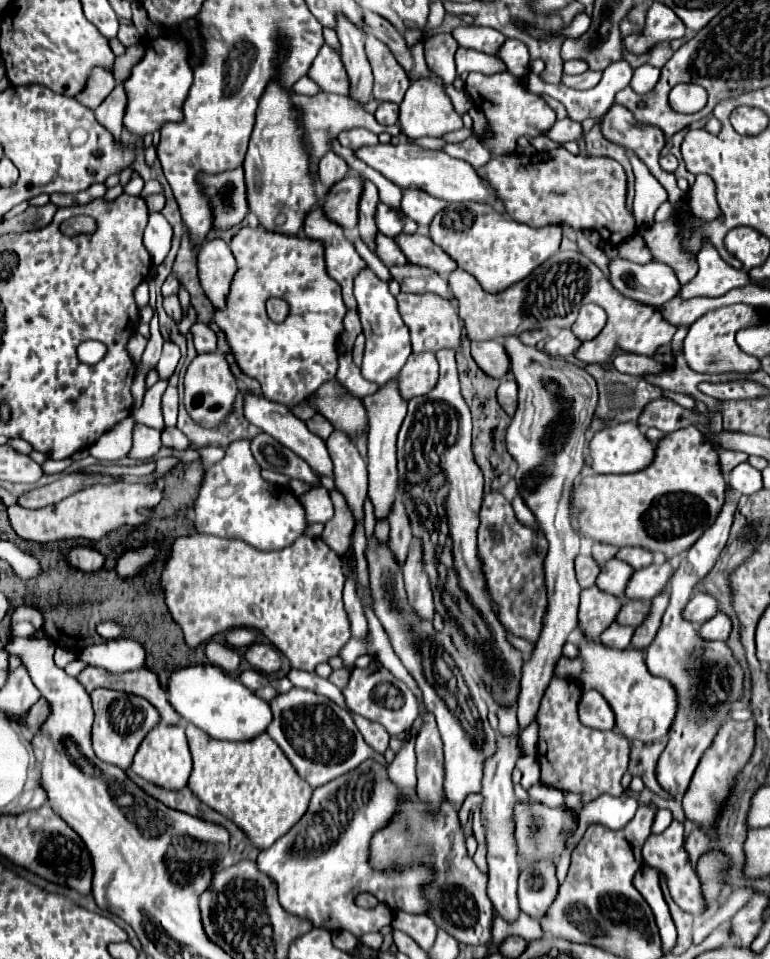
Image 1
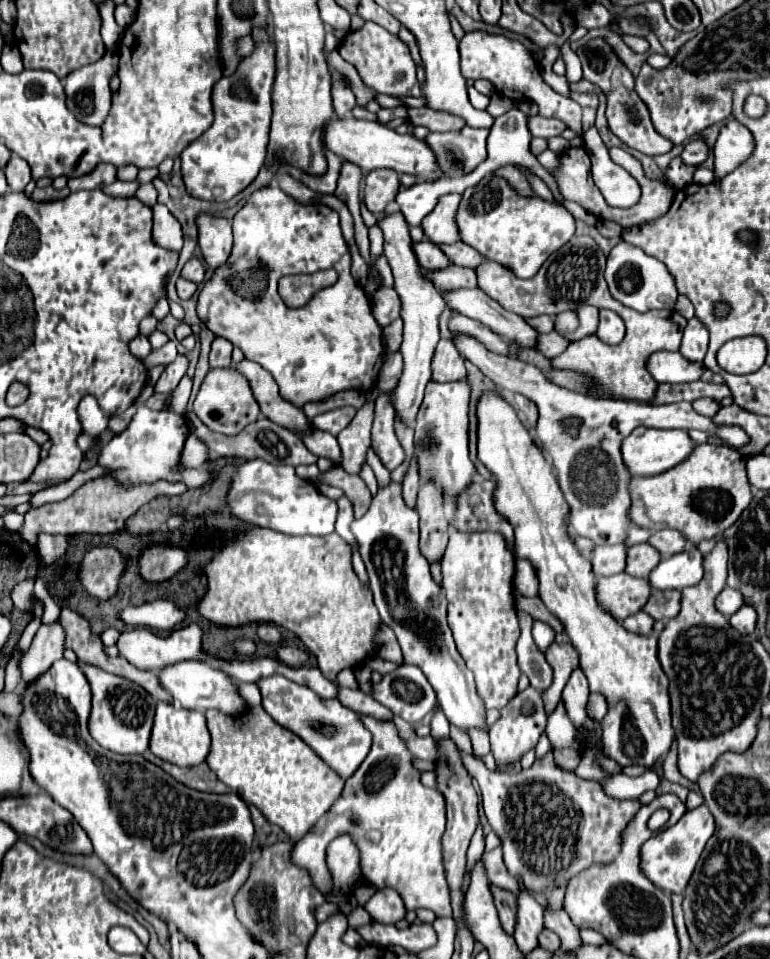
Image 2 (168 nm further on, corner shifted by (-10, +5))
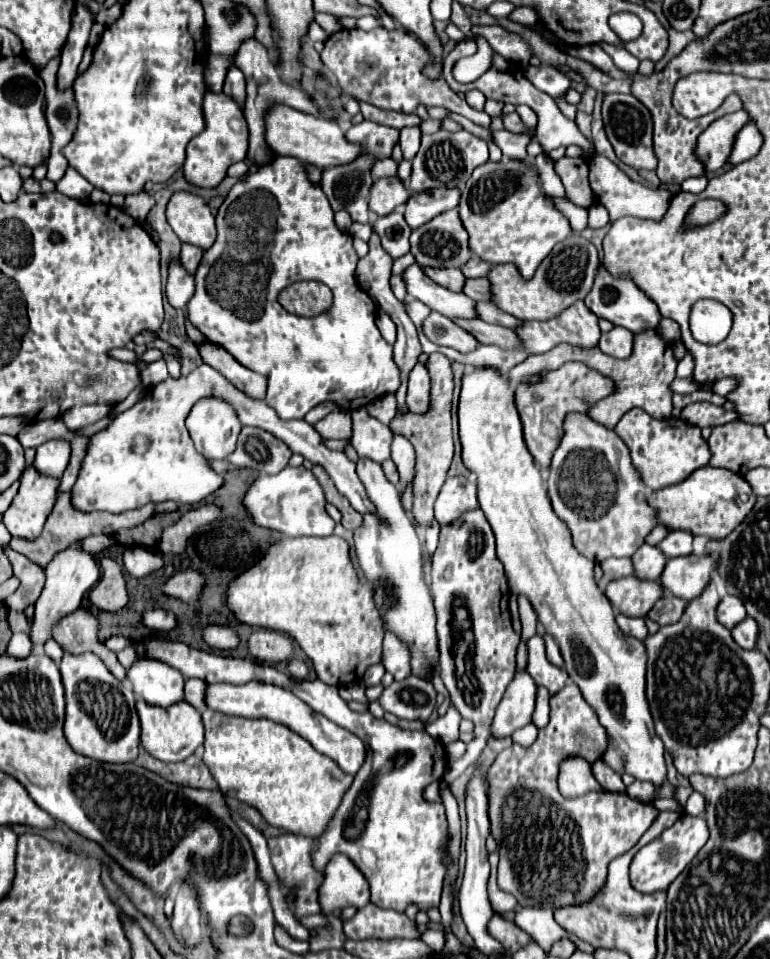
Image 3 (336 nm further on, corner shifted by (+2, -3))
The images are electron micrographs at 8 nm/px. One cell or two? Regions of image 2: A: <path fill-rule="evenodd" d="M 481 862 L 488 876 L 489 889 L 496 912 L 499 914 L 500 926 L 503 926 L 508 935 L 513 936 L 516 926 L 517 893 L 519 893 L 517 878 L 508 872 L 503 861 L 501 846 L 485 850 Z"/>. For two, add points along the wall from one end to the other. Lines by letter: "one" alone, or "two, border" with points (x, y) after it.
A: two, border (489, 882), (501, 888), (511, 890), (516, 894)

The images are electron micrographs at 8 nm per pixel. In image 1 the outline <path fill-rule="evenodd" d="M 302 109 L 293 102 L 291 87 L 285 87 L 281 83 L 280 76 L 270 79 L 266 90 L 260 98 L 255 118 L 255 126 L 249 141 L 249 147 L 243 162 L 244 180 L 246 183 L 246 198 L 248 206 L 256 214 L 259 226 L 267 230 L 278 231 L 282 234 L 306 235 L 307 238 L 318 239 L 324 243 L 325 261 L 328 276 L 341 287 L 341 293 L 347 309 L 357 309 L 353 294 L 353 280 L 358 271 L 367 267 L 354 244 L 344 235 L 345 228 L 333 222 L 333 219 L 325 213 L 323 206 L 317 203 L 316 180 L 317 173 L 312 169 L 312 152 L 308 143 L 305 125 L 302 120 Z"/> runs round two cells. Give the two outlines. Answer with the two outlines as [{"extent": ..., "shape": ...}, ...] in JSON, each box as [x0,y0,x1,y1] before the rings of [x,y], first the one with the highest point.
[{"extent":[243,76,317,235],"shape":[[[280,76],[270,79],[260,98],[255,118],[255,126],[249,141],[249,147],[243,162],[246,198],[248,206],[256,214],[259,226],[282,234],[299,235],[307,211],[317,205],[317,173],[312,169],[312,152],[308,143],[302,109],[293,102],[291,87],[281,83]]]},{"extent":[301,203,367,309],"shape":[[[318,203],[310,211],[307,211],[306,217],[303,219],[303,226],[301,227],[301,234],[306,235],[307,238],[321,240],[324,243],[328,276],[340,285],[347,309],[357,309],[357,301],[353,294],[353,280],[355,280],[355,275],[358,275],[358,271],[362,270],[363,267],[367,267],[367,262],[359,256],[356,248],[354,248],[354,244],[344,235],[344,231],[345,228],[337,224],[337,222],[333,222],[333,219],[325,213],[324,207]]]}]

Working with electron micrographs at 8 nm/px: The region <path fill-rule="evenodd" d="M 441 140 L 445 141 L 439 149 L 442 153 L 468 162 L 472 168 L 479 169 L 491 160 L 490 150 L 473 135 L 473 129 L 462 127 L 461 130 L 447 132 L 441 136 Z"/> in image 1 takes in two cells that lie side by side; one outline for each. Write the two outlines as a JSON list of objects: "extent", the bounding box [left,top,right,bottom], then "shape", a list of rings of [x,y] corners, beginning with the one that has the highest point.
[{"extent":[441,127,473,143],"shape":[[[462,127],[461,130],[450,131],[447,132],[447,134],[443,134],[441,140],[444,140],[445,143],[459,143],[471,135],[473,135],[473,129]]]},{"extent":[439,135,491,169],"shape":[[[476,135],[466,137],[463,142],[444,143],[439,150],[452,158],[468,162],[469,166],[475,169],[485,166],[491,160],[490,150]]]}]

